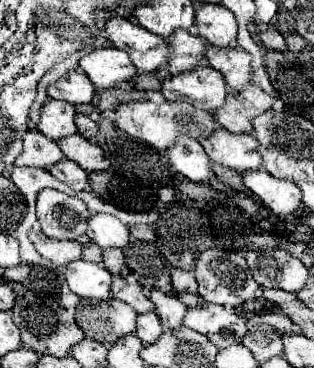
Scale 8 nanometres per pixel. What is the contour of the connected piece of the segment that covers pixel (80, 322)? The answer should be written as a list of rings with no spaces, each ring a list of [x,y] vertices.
[[[81,298],[75,308],[75,322],[85,332],[85,338],[111,346],[119,336],[135,330],[137,312],[121,300]]]

